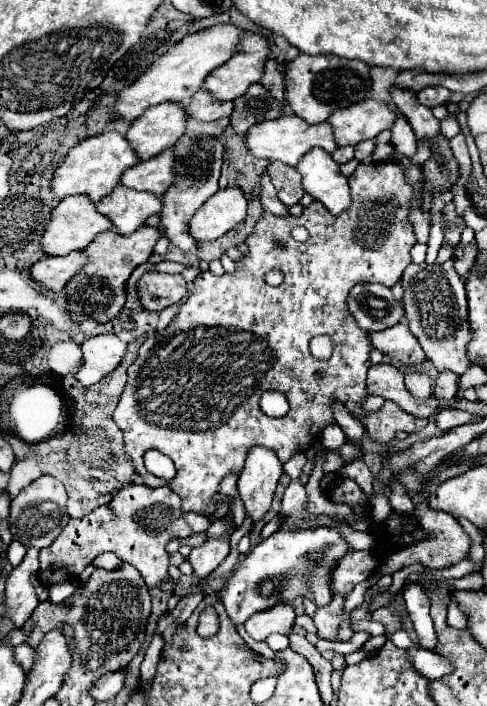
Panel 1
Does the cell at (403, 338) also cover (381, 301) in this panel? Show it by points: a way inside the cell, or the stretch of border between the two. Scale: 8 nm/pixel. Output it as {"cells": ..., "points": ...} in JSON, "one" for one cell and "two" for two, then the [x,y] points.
{"cells":"two","points":[[370,332],[384,331],[385,329],[390,329],[391,327],[398,325],[402,320],[406,320]]}

